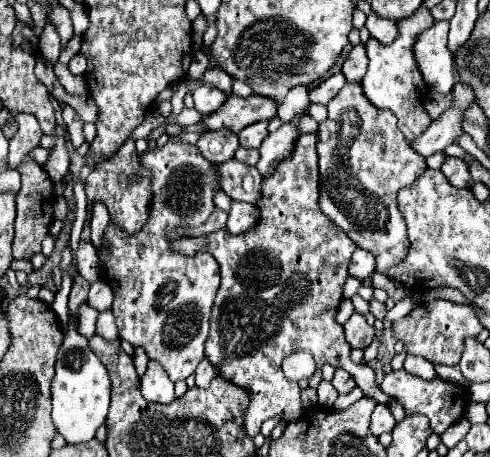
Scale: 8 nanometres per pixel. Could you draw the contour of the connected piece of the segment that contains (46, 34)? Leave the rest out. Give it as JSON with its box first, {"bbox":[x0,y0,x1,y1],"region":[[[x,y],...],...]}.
{"bbox":[39,21,61,63],"region":[[[47,21],[47,27],[43,29],[43,35],[39,39],[39,51],[45,55],[45,59],[49,63],[57,63],[59,53],[61,53],[61,39],[49,21]]]}

